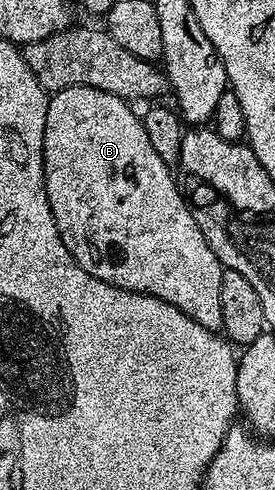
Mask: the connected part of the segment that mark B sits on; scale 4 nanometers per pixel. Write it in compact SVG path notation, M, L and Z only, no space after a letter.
M92 87L61 89L48 98L47 112L45 113L45 141L43 142L43 172L45 173L45 189L47 190L49 209L53 209L53 217L57 221L61 241L65 245L65 249L69 249L69 253L75 258L77 265L81 265L81 269L85 269L85 273L126 291L157 297L169 305L181 309L181 313L193 317L193 321L197 321L197 325L203 325L205 329L218 332L223 326L221 281L225 268L213 253L213 249L209 249L209 241L205 241L205 233L201 233L201 225L197 225L197 221L193 221L193 213L188 207L186 199L183 198L180 184L177 182L172 168L165 161L161 161L161 156L153 150L153 144L145 134L142 118L138 114L134 115L131 112L131 107L132 104L128 100Z

